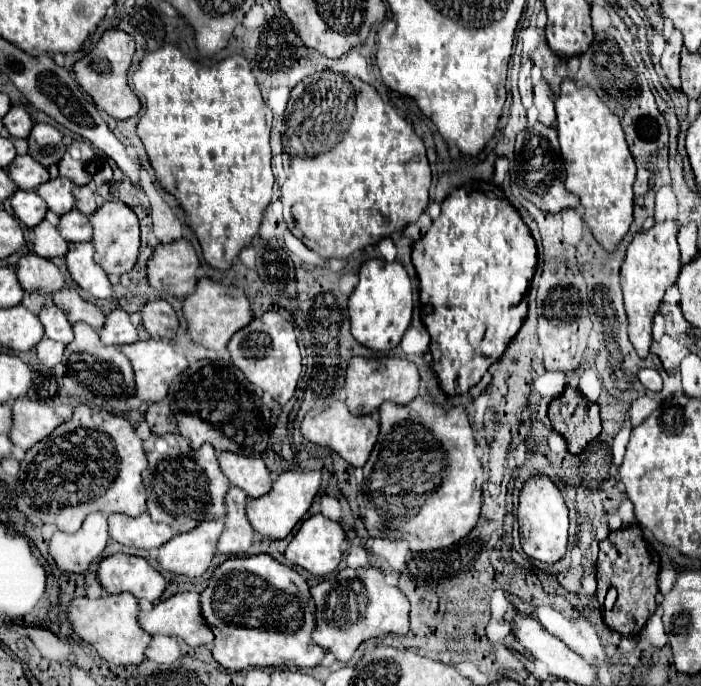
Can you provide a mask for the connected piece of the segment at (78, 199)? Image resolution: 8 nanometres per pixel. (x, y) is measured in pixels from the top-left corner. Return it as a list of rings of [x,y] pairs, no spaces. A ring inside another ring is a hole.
[[[77,186],[73,190],[73,196],[75,196],[75,208],[81,210],[83,214],[91,216],[95,210],[97,210],[97,194],[89,188],[89,186]]]

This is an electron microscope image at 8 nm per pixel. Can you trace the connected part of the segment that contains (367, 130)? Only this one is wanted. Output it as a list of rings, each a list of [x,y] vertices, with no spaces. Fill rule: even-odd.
[[[327,74],[325,78],[321,76],[319,80],[313,80],[313,82],[303,80],[297,88],[291,90],[291,98],[285,110],[285,118],[283,118],[283,168],[287,172],[287,182],[281,186],[281,202],[283,206],[291,210],[295,218],[295,226],[307,238],[305,244],[317,254],[321,254],[323,258],[347,258],[353,252],[363,250],[369,244],[377,244],[381,238],[391,236],[393,232],[403,230],[407,224],[415,222],[429,204],[431,170],[429,170],[429,162],[425,156],[425,144],[415,134],[413,126],[403,116],[399,116],[391,104],[383,102],[383,98],[367,82],[349,74]]]

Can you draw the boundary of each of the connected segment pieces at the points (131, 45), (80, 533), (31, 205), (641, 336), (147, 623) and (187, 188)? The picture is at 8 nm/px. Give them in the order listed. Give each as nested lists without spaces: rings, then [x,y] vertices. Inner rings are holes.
[[[105,30],[97,46],[91,52],[87,52],[81,60],[77,60],[73,66],[73,72],[81,88],[93,98],[93,102],[101,110],[105,110],[115,120],[129,120],[137,116],[141,110],[139,98],[127,86],[127,70],[131,66],[133,52],[135,52],[135,42],[129,34],[121,30]]]
[[[95,512],[87,516],[77,532],[55,532],[49,542],[49,552],[61,570],[85,572],[101,556],[107,540],[107,514]]]
[[[17,190],[11,198],[11,206],[13,206],[13,212],[17,214],[17,218],[29,228],[33,228],[41,220],[45,220],[45,214],[47,214],[47,206],[45,206],[43,198],[39,194],[35,194],[35,190],[33,192]]]
[[[675,220],[657,222],[647,232],[637,232],[627,248],[627,256],[620,269],[620,282],[628,318],[628,335],[641,358],[645,358],[649,352],[653,314],[657,312],[665,290],[671,284],[675,284],[681,272],[677,232],[679,232],[679,222]]]
[[[199,592],[175,594],[159,602],[153,610],[139,614],[139,624],[149,634],[179,636],[189,646],[213,644],[213,632],[205,618],[201,618]]]
[[[163,44],[161,48],[147,52],[143,56],[143,60],[139,62],[139,68],[131,74],[131,82],[133,82],[133,90],[145,100],[145,112],[137,124],[137,134],[147,150],[147,156],[151,160],[151,166],[155,168],[155,174],[159,178],[159,182],[179,200],[179,204],[185,208],[187,220],[191,224],[191,228],[195,230],[195,236],[199,238],[199,244],[203,248],[203,256],[205,260],[219,270],[227,270],[231,266],[231,262],[239,256],[241,248],[251,244],[251,238],[259,232],[259,224],[261,224],[261,216],[263,210],[267,208],[267,204],[271,202],[271,188],[273,188],[273,172],[271,172],[271,148],[269,148],[269,130],[271,130],[271,110],[265,106],[265,102],[261,100],[261,90],[257,86],[257,78],[253,76],[251,64],[247,62],[245,56],[227,56],[225,60],[211,64],[211,66],[203,66],[197,60],[191,60],[189,56],[185,56],[181,52],[179,46],[175,44]]]

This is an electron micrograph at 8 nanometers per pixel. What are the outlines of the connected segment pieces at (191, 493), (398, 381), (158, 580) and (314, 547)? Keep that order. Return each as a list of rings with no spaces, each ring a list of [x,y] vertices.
[[[181,434],[149,436],[145,440],[149,468],[143,484],[147,490],[147,512],[155,522],[169,524],[175,532],[189,532],[205,520],[225,518],[225,494],[231,488],[229,478],[219,470],[217,452],[211,444],[193,450]]]
[[[353,356],[347,366],[345,376],[345,392],[347,392],[347,406],[353,414],[371,414],[383,402],[391,400],[395,404],[407,404],[419,394],[419,370],[413,362],[397,356],[383,356],[383,358],[363,358]]]
[[[113,554],[99,562],[99,580],[101,586],[109,594],[131,592],[139,600],[145,598],[155,602],[165,592],[165,578],[145,560],[139,556],[129,554]]]
[[[315,514],[301,524],[299,532],[293,536],[293,540],[289,542],[289,546],[285,550],[285,558],[291,564],[305,568],[313,576],[327,576],[327,574],[333,574],[337,570],[337,566],[343,558],[345,540],[347,538],[345,538],[345,532],[343,532],[339,522],[333,522],[333,520],[325,518],[323,514]]]

